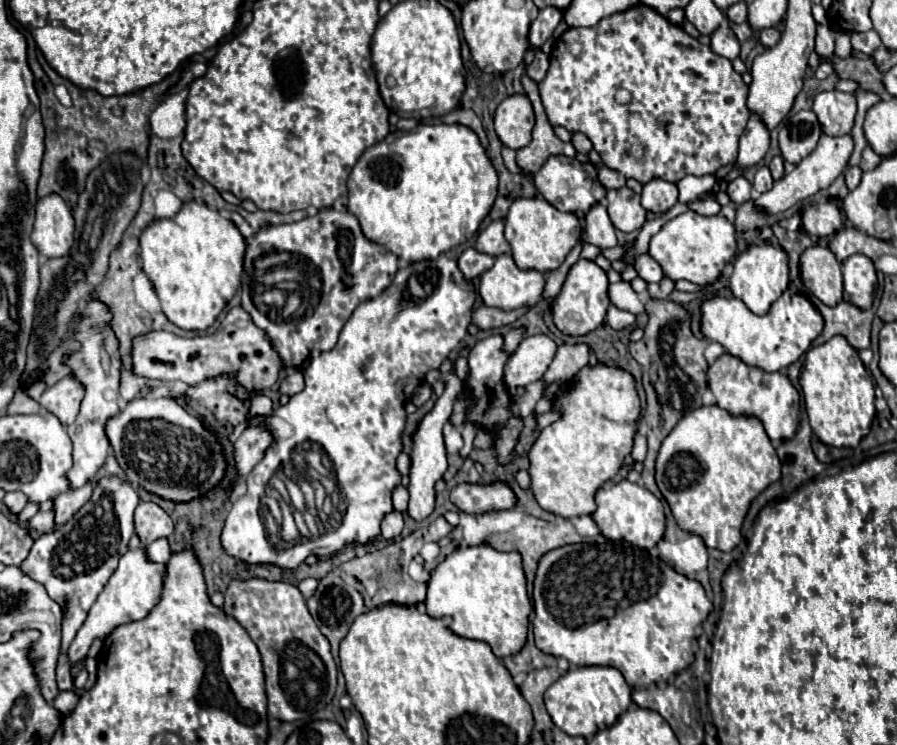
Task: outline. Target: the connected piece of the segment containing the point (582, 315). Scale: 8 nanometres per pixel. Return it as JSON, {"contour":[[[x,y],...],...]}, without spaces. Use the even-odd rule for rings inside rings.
{"contour":[[[580,258],[570,268],[560,294],[556,296],[556,300],[552,304],[552,318],[554,318],[556,328],[562,334],[584,336],[584,334],[592,332],[594,328],[598,328],[600,324],[604,324],[608,306],[610,306],[610,300],[608,300],[608,276],[606,276],[606,272],[596,262]]]}

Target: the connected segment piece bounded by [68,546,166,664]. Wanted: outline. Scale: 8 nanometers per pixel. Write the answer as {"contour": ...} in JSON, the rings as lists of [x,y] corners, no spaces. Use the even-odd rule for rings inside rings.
{"contour":[[[136,548],[136,550],[128,550],[116,572],[112,574],[112,578],[108,580],[108,584],[104,586],[104,590],[100,592],[98,600],[94,602],[94,606],[90,608],[88,612],[88,618],[86,618],[86,624],[82,624],[82,628],[78,630],[76,638],[72,640],[70,644],[70,650],[68,650],[68,658],[70,658],[70,664],[82,660],[90,648],[90,644],[100,638],[104,640],[114,628],[122,626],[122,624],[128,624],[128,622],[134,622],[134,620],[142,620],[150,614],[150,610],[158,604],[160,600],[160,594],[162,594],[162,584],[164,584],[164,578],[166,578],[166,564],[158,564],[158,562],[152,562],[146,554],[146,548]]]}

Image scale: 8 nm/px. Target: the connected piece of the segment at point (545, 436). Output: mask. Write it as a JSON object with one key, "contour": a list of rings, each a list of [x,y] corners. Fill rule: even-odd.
{"contour":[[[594,364],[584,366],[576,376],[574,384],[556,394],[552,406],[562,416],[546,426],[536,442],[532,444],[530,458],[530,490],[538,504],[556,516],[572,518],[592,514],[596,510],[594,494],[610,478],[614,478],[632,450],[632,438],[636,432],[634,420],[616,420],[606,416],[606,408],[624,408],[624,404],[640,404],[636,382],[630,372],[620,366]]]}

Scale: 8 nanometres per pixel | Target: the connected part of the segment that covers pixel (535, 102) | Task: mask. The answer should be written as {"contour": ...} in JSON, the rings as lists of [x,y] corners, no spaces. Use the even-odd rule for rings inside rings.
{"contour":[[[524,68],[524,74],[522,74],[522,86],[524,86],[526,96],[530,98],[530,102],[532,102],[532,106],[534,106],[536,124],[534,124],[534,130],[532,130],[532,142],[516,152],[516,164],[518,164],[528,176],[534,176],[534,174],[542,168],[542,164],[548,160],[548,156],[564,154],[564,156],[574,158],[576,150],[574,150],[572,144],[562,142],[562,140],[554,134],[554,128],[550,126],[550,122],[548,122],[548,118],[546,118],[546,112],[544,112],[544,106],[542,106],[542,102],[540,102],[538,84],[528,78],[526,68]]]}

